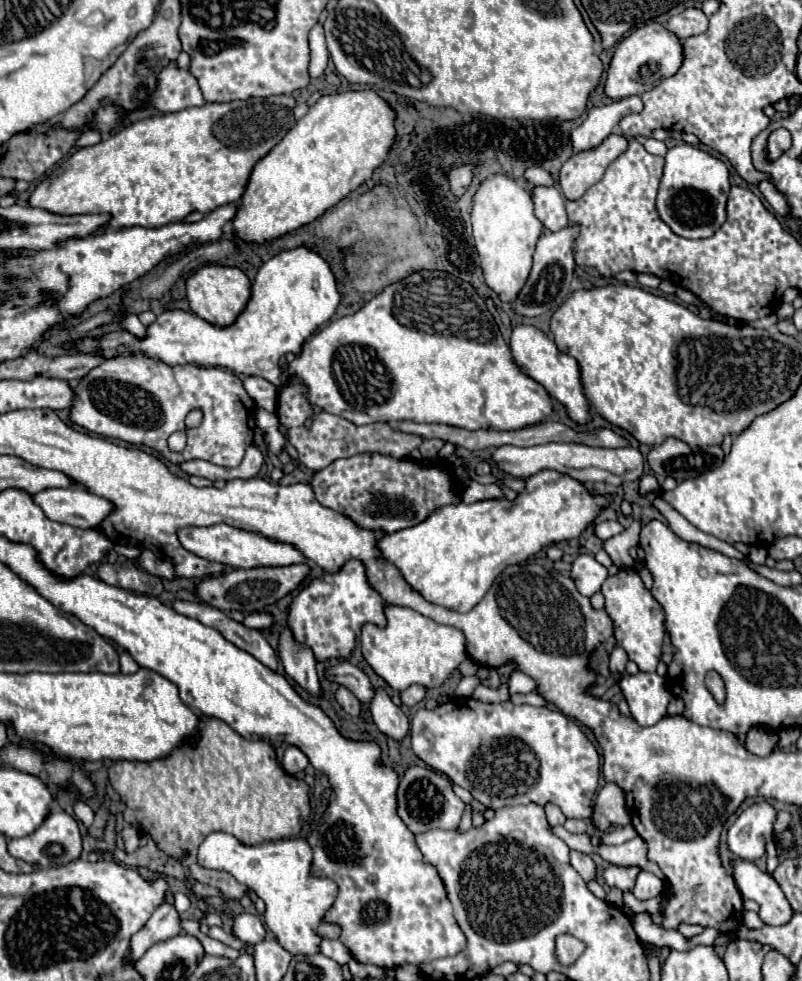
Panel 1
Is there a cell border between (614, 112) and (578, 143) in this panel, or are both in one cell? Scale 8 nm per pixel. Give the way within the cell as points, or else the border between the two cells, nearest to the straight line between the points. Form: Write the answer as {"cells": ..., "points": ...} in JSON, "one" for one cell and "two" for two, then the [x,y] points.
{"cells":"one","points":[[594,126]]}

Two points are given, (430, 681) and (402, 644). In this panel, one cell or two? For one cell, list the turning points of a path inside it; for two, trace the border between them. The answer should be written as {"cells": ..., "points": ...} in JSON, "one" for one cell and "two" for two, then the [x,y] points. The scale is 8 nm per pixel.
{"cells":"one","points":[[422,679],[404,654]]}

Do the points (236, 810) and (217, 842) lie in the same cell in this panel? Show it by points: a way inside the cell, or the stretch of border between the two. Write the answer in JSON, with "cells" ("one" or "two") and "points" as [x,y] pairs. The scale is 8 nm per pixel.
{"cells":"two","points":[[198,862],[197,852],[200,845],[208,835],[215,832],[229,833],[236,837],[242,845],[247,846]]}

